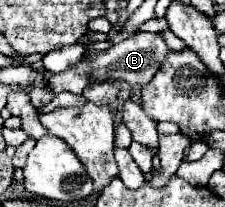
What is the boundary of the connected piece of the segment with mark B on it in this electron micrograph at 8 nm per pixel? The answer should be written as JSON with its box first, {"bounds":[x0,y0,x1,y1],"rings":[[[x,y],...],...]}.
{"bounds":[42,33,170,95],"rings":[[[136,33],[128,39],[124,39],[118,45],[112,45],[104,51],[84,55],[76,65],[70,65],[62,73],[52,73],[52,71],[42,71],[42,81],[52,89],[54,95],[62,91],[72,91],[74,95],[82,95],[86,87],[94,83],[104,83],[104,81],[126,81],[130,87],[136,85],[146,85],[154,73],[158,71],[158,65],[166,59],[166,53],[170,49],[166,47],[164,39],[160,33]]]}

